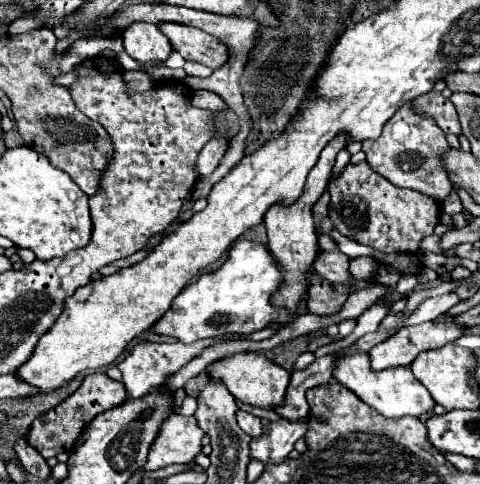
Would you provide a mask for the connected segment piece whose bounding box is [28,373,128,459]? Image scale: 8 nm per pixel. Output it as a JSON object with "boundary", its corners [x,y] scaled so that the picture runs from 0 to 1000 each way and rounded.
{"boundary":[[[192,771],[192,775],[179,775],[171,795],[138,824],[129,829],[121,841],[104,845],[100,853],[83,857],[71,866],[67,882],[63,882],[63,899],[58,899],[58,915],[92,944],[117,944],[121,936],[138,932],[146,936],[154,928],[154,915],[158,907],[167,903],[171,886],[208,853],[225,849],[225,845],[238,845],[246,841],[250,833],[258,833],[267,824],[267,812],[263,812],[263,800],[250,791],[250,787],[238,787],[229,783],[225,775],[217,771]]]}

